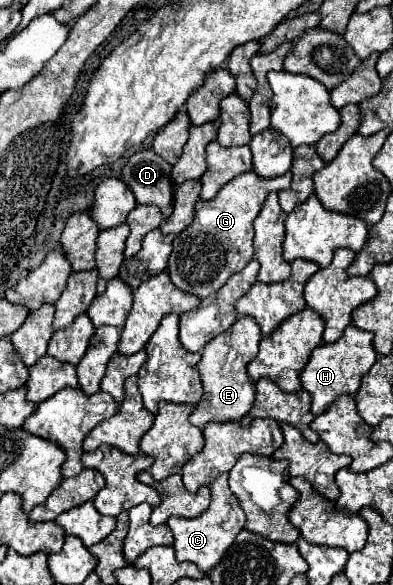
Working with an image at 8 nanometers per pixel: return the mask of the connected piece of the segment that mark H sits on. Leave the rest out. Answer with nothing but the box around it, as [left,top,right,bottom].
[300,325,376,415]

